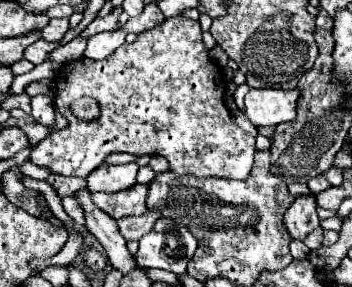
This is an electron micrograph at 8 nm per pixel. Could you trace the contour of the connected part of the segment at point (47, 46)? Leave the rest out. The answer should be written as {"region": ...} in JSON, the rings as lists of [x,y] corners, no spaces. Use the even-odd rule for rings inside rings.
{"region":[[[40,39],[25,49],[24,57],[34,65],[41,64],[52,50],[60,46],[60,43],[61,40],[53,43]]]}

